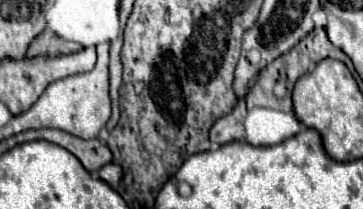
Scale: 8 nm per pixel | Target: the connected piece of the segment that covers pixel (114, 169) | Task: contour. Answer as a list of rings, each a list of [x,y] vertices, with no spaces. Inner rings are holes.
[[[110,162],[110,164],[106,164],[106,166],[102,166],[102,168],[98,170],[98,176],[100,176],[104,182],[108,182],[112,188],[116,188],[118,182],[120,182],[120,178],[122,178],[122,168],[118,168],[118,164]]]

